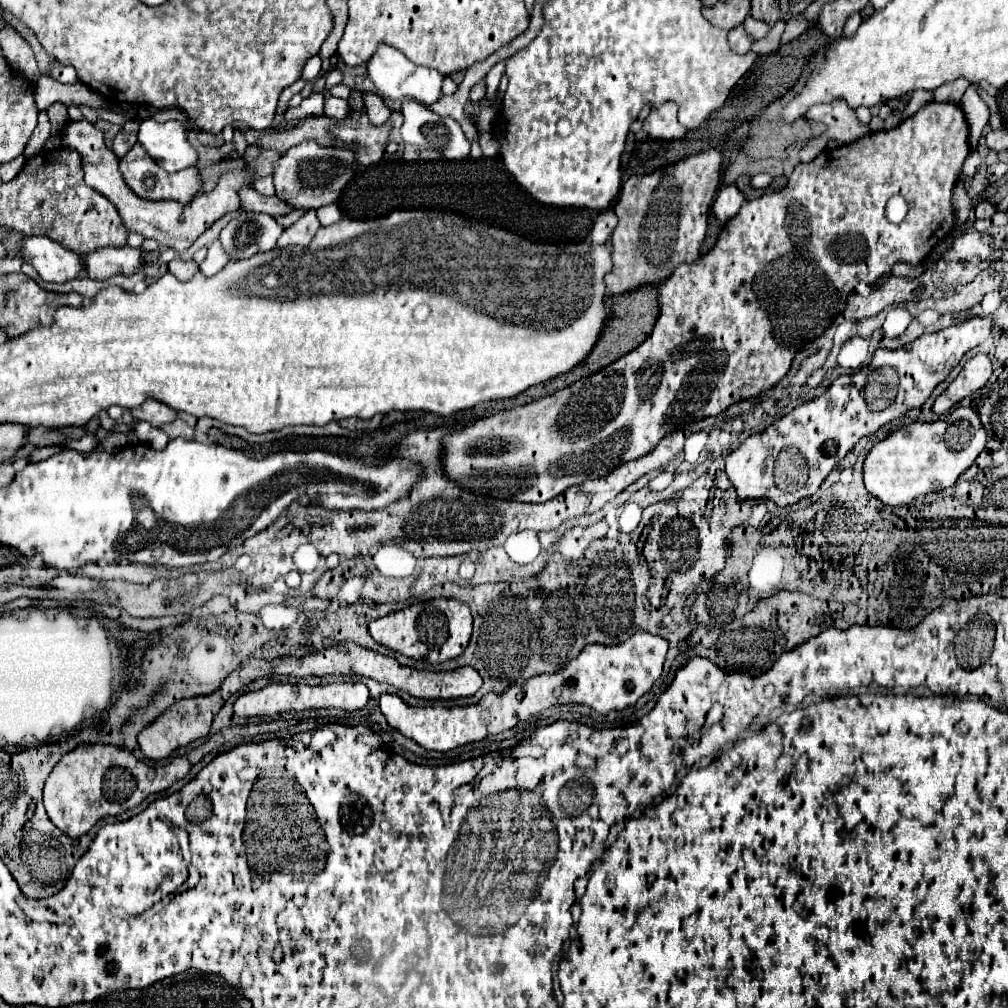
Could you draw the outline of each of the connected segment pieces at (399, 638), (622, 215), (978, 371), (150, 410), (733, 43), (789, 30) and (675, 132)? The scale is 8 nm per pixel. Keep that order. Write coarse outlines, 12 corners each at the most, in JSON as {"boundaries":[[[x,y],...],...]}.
{"boundaries":[[[428,599],[370,621],[376,643],[444,663],[472,635],[456,599]],[[708,149],[632,175],[606,295],[700,257],[720,187]],[[986,355],[968,359],[958,377],[934,401],[948,413],[960,399],[982,389],[992,375]],[[146,401],[132,409],[136,421],[154,427],[172,423],[178,417],[160,401]],[[742,27],[728,31],[728,45],[734,53],[748,53],[754,39]],[[803,13],[788,21],[782,45],[798,38],[808,28]],[[674,101],[652,109],[644,131],[654,139],[680,139]]]}

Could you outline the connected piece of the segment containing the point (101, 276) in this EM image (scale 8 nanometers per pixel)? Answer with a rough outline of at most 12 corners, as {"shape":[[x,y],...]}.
{"shape":[[100,247],[82,255],[90,279],[132,275],[142,267],[132,247]]}

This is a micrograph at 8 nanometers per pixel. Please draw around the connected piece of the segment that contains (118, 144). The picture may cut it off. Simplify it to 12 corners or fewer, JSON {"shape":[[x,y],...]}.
{"shape":[[136,121],[126,123],[116,135],[112,151],[118,159],[136,143]]}

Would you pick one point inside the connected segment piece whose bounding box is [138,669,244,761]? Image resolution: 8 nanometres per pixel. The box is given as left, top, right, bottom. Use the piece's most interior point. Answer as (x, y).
(189, 719)

